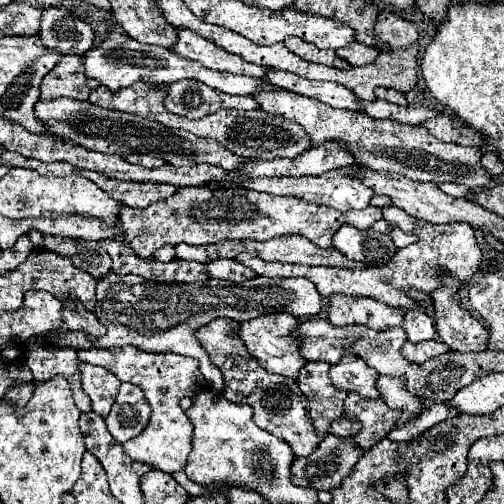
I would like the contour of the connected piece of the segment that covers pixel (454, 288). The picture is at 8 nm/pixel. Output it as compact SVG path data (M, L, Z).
M443 276L443 286L435 288L431 298L433 298L433 306L435 306L435 330L439 334L439 338L455 352L477 352L477 350L485 350L487 348L487 340L489 340L489 330L485 328L485 324L471 314L459 296L459 288L461 282L453 280L453 276Z

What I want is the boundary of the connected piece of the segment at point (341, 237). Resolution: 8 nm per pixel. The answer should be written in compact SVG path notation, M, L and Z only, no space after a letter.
M341 226L333 234L333 248L343 252L349 260L359 260L367 266L387 264L397 250L389 236L371 228L357 230L353 226Z

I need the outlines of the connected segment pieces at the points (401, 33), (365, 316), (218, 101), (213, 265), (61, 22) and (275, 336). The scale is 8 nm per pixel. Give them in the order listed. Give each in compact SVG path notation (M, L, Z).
M383 10L379 14L375 32L379 34L379 40L387 42L393 50L409 48L413 42L417 42L417 26L391 10Z
M333 294L329 298L329 322L331 324L365 324L375 330L387 330L401 326L403 314L373 298Z
M179 80L165 88L167 88L165 108L185 118L203 118L221 108L235 108L235 110L259 108L253 96L229 96L197 80Z
M231 258L211 260L209 264L205 264L205 268L211 278L221 278L221 280L231 280L231 282L243 282L243 280L257 276L251 268L241 266L239 262L231 260Z
M57 6L47 8L41 16L41 40L49 50L59 54L85 54L91 50L95 34L75 12Z
M275 312L275 314L267 314L267 316L259 316L255 320L243 322L237 328L235 336L243 340L249 354L255 356L255 360L259 360L259 364L263 368L267 368L267 372L281 374L281 376L297 380L299 370L305 366L305 358L299 352L299 340L293 336L293 332L297 330L297 324L299 324L299 320L293 318L291 314Z

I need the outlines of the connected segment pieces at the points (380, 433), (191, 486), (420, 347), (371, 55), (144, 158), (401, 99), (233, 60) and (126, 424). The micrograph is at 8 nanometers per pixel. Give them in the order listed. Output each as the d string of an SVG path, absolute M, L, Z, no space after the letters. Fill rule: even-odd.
M349 392L345 400L345 414L355 416L363 424L363 430L355 436L355 442L363 448L363 452L387 438L399 418L399 410L391 410L381 398L365 400L363 396L357 396L357 392Z
M181 470L181 472L175 472L175 474L171 474L171 476L173 476L173 480L177 480L177 482L187 490L189 496L199 496L199 494L203 494L203 486L191 482L191 480L185 476L183 470Z
M427 340L427 342L421 342L421 344L413 344L413 342L405 342L403 348L401 348L401 354L411 360L411 362L417 362L417 364L423 364L425 360L429 358L435 358L439 354L445 354L449 352L449 348L439 342L439 340Z
M351 42L345 48L337 48L335 50L339 58L347 60L351 66L365 66L365 64L373 64L373 60L379 56L377 48L365 46L361 42Z
M133 154L133 156L127 156L125 158L129 164L139 164L143 168L159 168L165 164L165 160L157 158L157 156L151 156L151 154Z
M377 88L377 98L381 98L381 100L387 100L387 102L391 102L391 104L399 104L399 106L407 106L407 100L405 100L405 96L403 96L403 92L397 92L397 90L393 90L393 88Z
M177 30L177 32L179 32L179 40L171 48L175 54L179 54L183 58L197 60L205 68L211 68L211 70L229 72L229 74L243 74L243 76L255 76L255 78L267 78L269 68L249 64L249 62L241 60L239 56L221 50L219 46L215 46L213 42L201 38L199 34L195 34L191 30Z
M123 382L111 414L105 418L109 432L117 442L127 442L143 432L151 418L151 408L141 388Z

